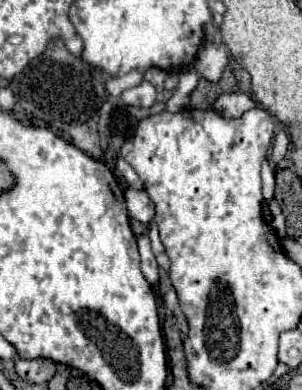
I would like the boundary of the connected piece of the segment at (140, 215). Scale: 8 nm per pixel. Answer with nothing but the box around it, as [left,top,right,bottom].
[125,188,155,226]

